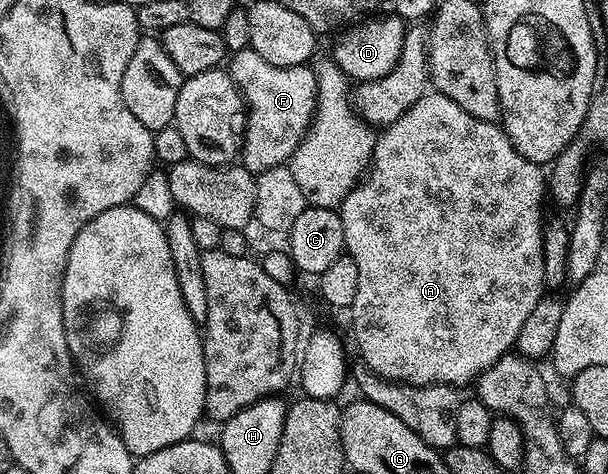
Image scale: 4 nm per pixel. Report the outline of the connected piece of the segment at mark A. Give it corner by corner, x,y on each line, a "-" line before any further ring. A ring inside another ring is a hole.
428,91
420,99
416,99
416,103
412,103
412,107
408,107
408,111
404,111
404,115
400,115
400,119
396,119
393,123
385,126
377,134
374,142
374,159
370,162
369,169
366,170
364,176
354,186
354,190
343,199
340,206
342,222
344,223
344,239
346,240
345,252
356,263
356,271
360,271
360,287
356,287
356,299
351,303
348,316
354,320
354,337
358,340
358,353
362,356
362,361
367,370
375,373
377,377
381,377
387,381
401,383
403,385
452,385
455,387
463,387
473,382
488,367
492,367
492,363
500,360
505,353
511,352
518,344
518,336
520,335
520,327
524,327
528,314
532,311
532,307
536,307
536,303
544,296
544,251
542,250
542,223
544,214
542,214
542,200
547,200
547,174
544,172
543,166
532,163
528,159
524,159
524,155
520,155
520,151
516,151
514,144
508,139
508,135
493,121
485,121
484,119
476,119
472,115
468,115
468,111
464,111
464,107
460,107
460,103
452,103
452,99
448,99
448,95
437,91

